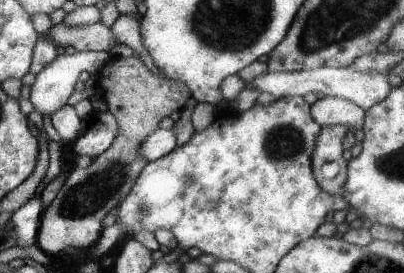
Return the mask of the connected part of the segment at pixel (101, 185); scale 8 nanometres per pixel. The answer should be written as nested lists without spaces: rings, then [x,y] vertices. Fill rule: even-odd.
[[[137,57],[105,58],[95,73],[93,90],[102,95],[108,111],[117,118],[118,134],[111,147],[95,156],[87,167],[71,170],[55,199],[46,207],[36,244],[50,256],[61,254],[65,247],[79,247],[81,250],[95,247],[101,235],[103,217],[129,195],[142,169],[146,167],[145,158],[138,155],[141,145],[159,127],[159,121],[165,119],[153,115],[171,115],[173,111],[180,111],[192,96],[188,85],[162,75],[142,60]]]

